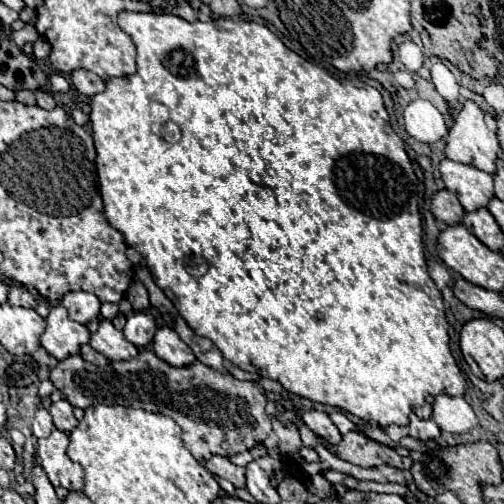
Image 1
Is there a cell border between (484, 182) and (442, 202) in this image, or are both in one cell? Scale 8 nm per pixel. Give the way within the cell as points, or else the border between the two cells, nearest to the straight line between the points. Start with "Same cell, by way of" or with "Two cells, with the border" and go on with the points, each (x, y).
Two cells, with the border (446, 188), (457, 196), (459, 203), (461, 203), (466, 212)

